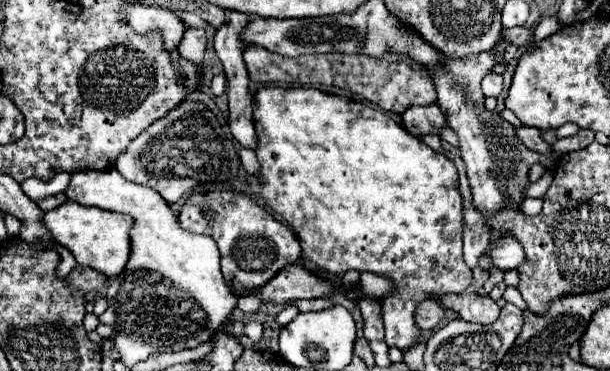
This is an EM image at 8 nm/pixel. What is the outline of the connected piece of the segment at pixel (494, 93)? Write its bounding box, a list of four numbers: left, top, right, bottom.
[482,74,504,98]

